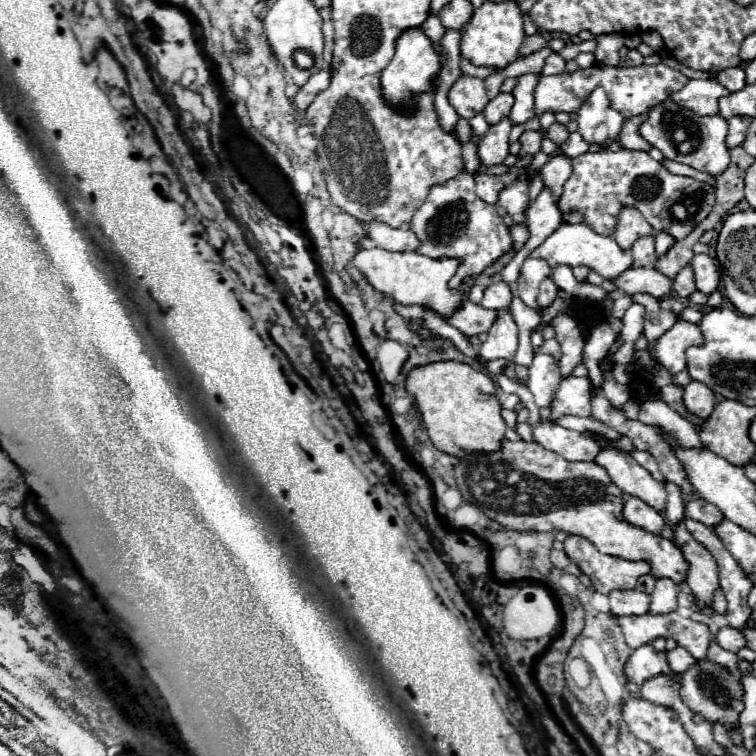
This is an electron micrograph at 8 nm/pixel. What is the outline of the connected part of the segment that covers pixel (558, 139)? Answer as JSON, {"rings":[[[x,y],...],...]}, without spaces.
{"rings":[[[553,123],[553,125],[549,127],[549,131],[547,131],[547,137],[549,137],[553,143],[563,145],[563,143],[569,139],[569,131],[567,131],[567,127],[563,127],[563,125],[559,125],[559,123]]]}

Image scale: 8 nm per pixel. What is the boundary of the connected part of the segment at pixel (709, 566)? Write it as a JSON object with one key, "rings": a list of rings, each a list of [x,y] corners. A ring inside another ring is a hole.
{"rings":[[[683,525],[675,527],[675,541],[689,563],[687,585],[691,587],[699,605],[709,605],[713,591],[719,585],[715,557],[701,543],[695,543],[695,539]]]}

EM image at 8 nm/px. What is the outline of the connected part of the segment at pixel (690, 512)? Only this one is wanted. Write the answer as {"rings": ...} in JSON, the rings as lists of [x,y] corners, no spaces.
{"rings":[[[703,499],[689,501],[687,507],[685,507],[685,517],[691,517],[695,521],[701,521],[703,525],[707,525],[711,529],[715,529],[725,519],[723,513],[715,505],[711,505],[711,503],[703,501]]]}

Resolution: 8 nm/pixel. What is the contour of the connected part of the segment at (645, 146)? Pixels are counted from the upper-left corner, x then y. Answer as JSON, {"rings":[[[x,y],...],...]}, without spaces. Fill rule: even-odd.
{"rings":[[[637,115],[637,117],[631,117],[625,121],[621,135],[619,135],[621,147],[625,147],[629,151],[647,151],[647,153],[651,151],[651,145],[639,135],[639,125],[645,119],[647,119],[647,115]]]}

